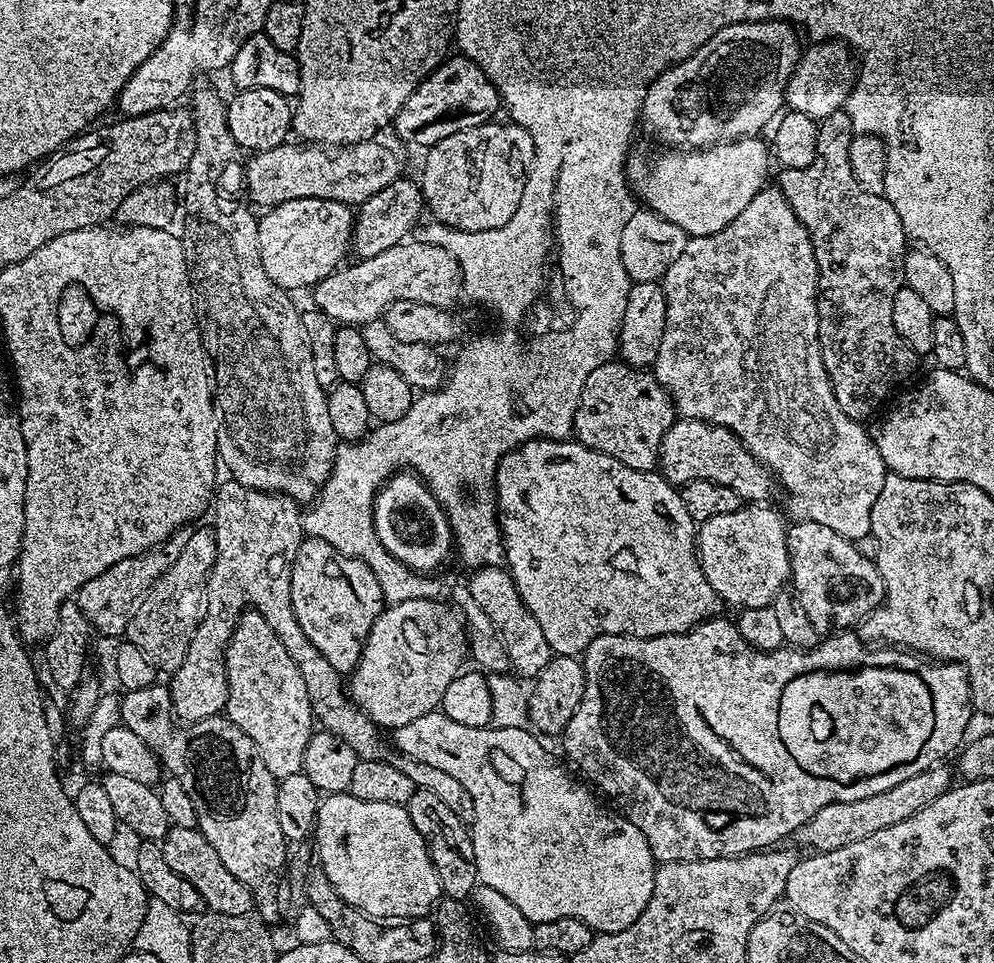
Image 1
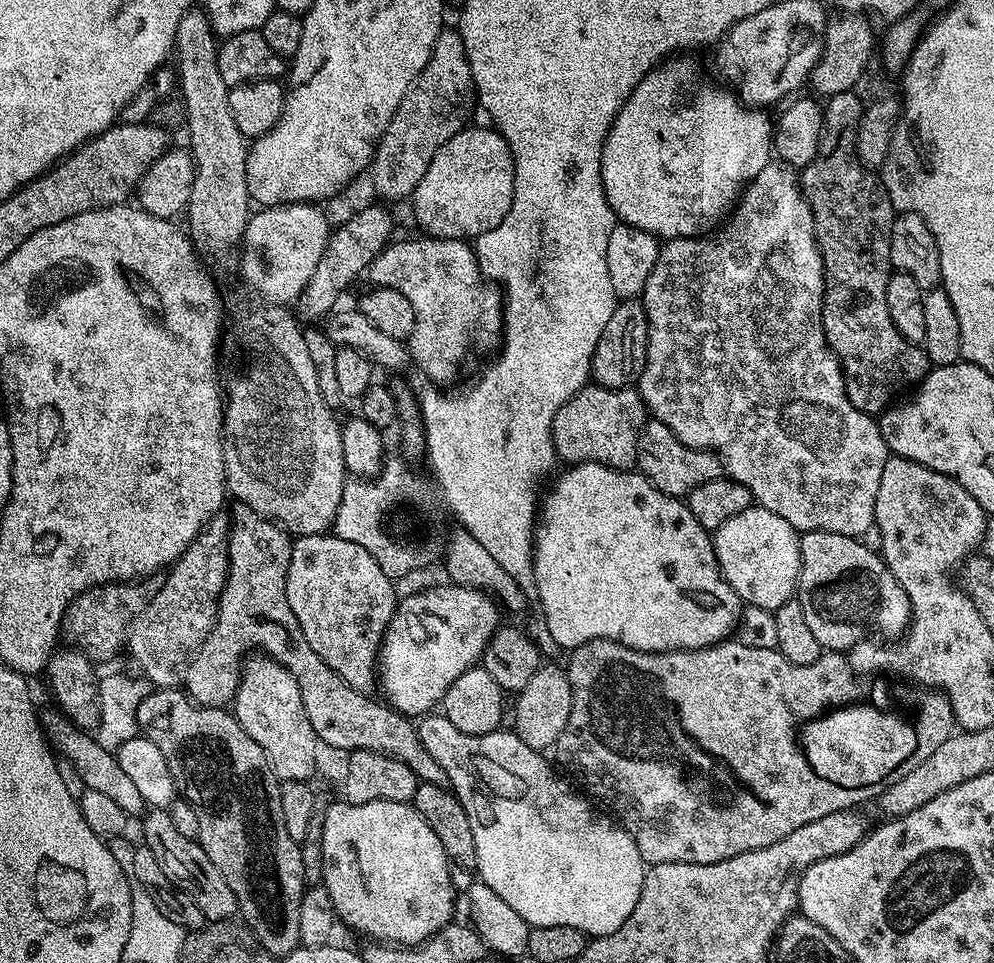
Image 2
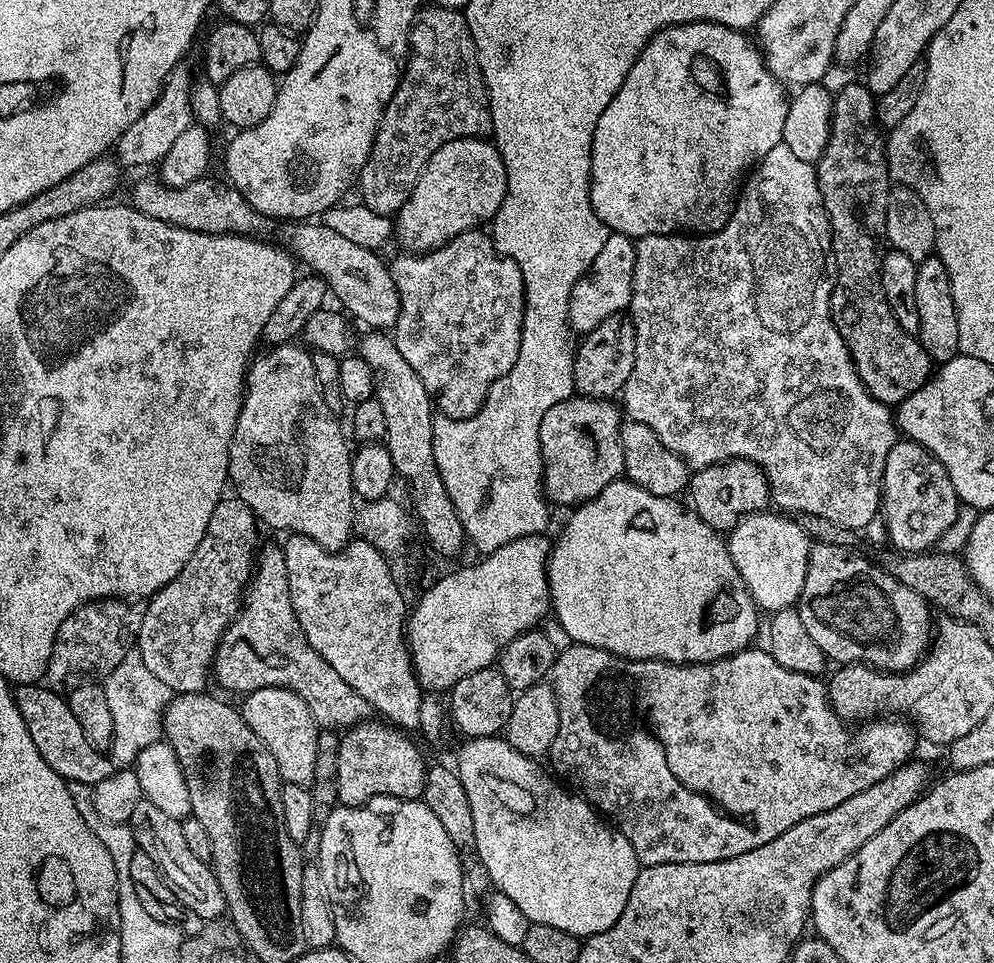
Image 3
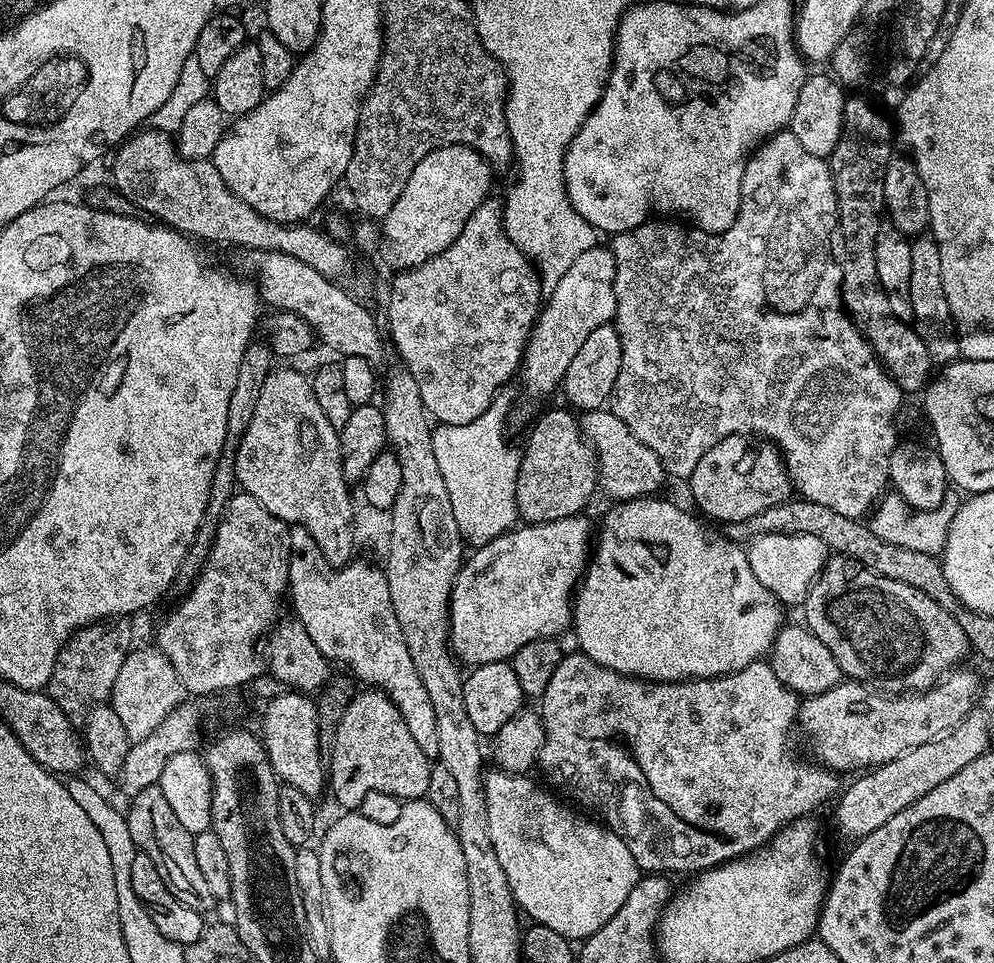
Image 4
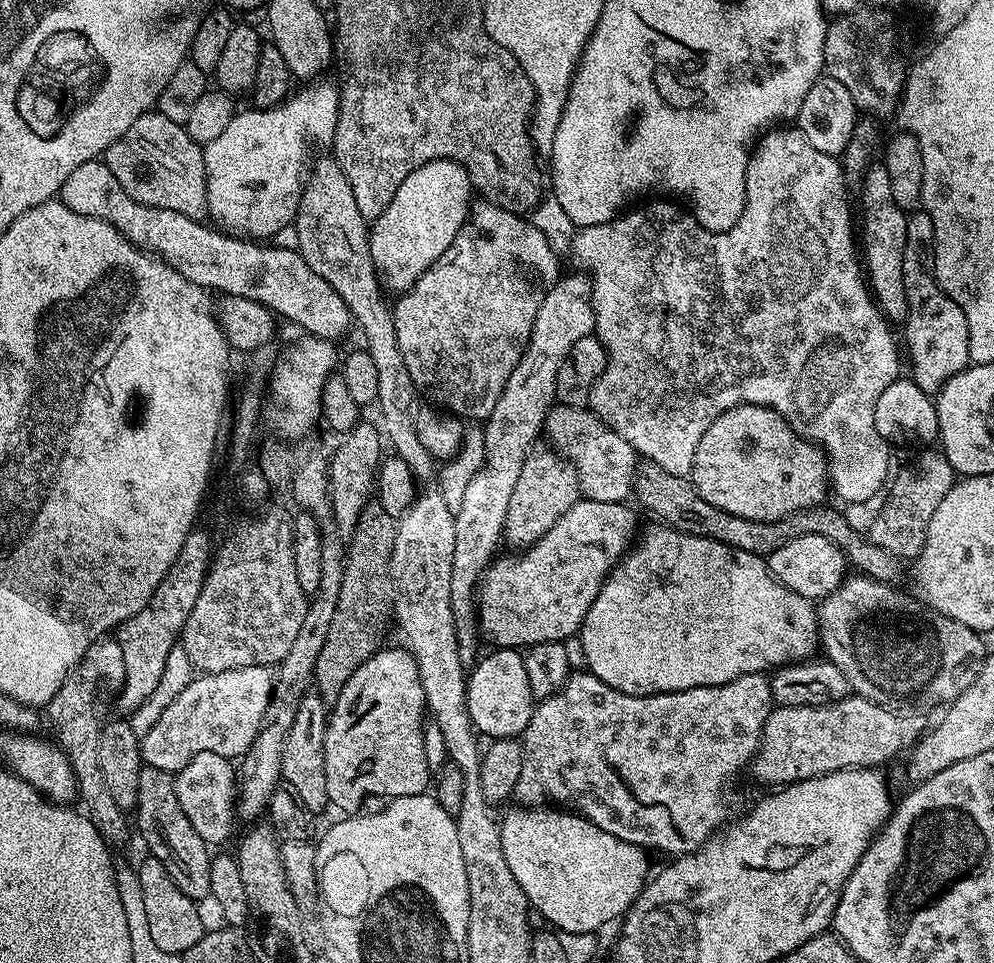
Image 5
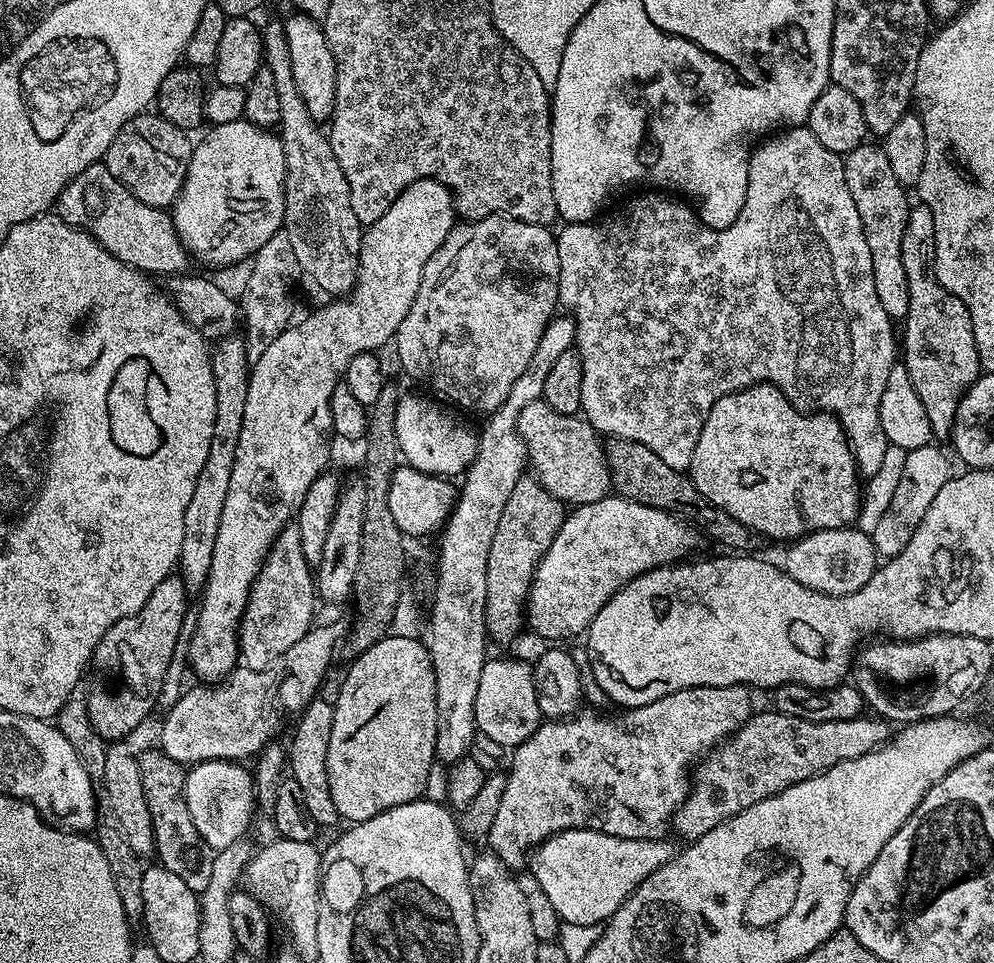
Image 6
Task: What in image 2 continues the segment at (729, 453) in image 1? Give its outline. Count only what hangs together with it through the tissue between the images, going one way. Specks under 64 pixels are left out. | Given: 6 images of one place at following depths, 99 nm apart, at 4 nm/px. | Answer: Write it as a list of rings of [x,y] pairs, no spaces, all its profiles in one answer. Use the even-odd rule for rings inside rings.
[[[649,419],[640,432],[636,447],[636,468],[652,481],[659,492],[677,498],[687,497],[698,486],[721,479],[720,457],[704,448],[691,448],[673,434],[662,422]]]

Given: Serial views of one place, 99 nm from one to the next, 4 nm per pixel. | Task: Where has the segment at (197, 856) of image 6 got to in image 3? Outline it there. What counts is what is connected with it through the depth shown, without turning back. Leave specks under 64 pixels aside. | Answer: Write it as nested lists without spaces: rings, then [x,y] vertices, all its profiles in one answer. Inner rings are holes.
[[[141,798],[134,806],[134,814],[130,814],[127,825],[133,830],[137,849],[154,858],[164,879],[179,893],[180,901],[190,910],[194,910],[198,918],[205,922],[216,922],[225,915],[222,886],[218,886],[218,878],[211,867],[205,861],[199,860],[189,849],[181,821],[170,818],[170,814],[165,814],[163,810],[158,810],[154,802]]]

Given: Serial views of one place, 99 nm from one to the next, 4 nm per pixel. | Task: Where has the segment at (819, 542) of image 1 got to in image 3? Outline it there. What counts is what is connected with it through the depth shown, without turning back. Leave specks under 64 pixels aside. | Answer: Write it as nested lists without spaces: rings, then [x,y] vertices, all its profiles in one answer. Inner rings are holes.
[[[833,544],[811,545],[808,554],[808,569],[806,570],[806,582],[802,586],[802,594],[798,601],[798,607],[802,614],[802,623],[806,626],[806,630],[814,638],[814,642],[821,648],[822,654],[829,661],[836,660],[837,665],[842,664],[867,664],[870,668],[875,668],[881,672],[907,672],[916,664],[924,659],[929,651],[930,645],[934,640],[934,615],[933,609],[928,601],[922,599],[917,592],[910,590],[910,586],[902,586],[902,582],[898,582],[883,567],[880,568],[876,564],[871,564],[864,556],[859,556],[856,550],[852,548],[843,548],[842,546],[834,546]]]

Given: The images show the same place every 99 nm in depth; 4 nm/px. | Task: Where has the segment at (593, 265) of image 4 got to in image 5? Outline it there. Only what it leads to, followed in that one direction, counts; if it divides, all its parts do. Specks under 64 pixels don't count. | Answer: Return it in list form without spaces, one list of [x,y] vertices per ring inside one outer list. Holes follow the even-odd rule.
[[[561,275],[556,285],[546,294],[542,306],[538,310],[538,318],[534,318],[534,330],[530,334],[528,348],[522,354],[518,366],[514,366],[514,374],[506,382],[502,390],[502,398],[494,406],[494,410],[483,421],[484,433],[484,465],[470,478],[462,496],[462,502],[455,509],[456,525],[454,526],[454,574],[450,574],[450,602],[456,619],[456,637],[462,662],[468,666],[477,659],[476,640],[478,641],[478,621],[476,619],[476,594],[480,586],[480,577],[492,563],[501,547],[506,522],[506,510],[510,510],[510,497],[514,494],[514,485],[518,482],[518,474],[522,474],[522,462],[537,447],[544,430],[544,419],[548,411],[557,403],[556,383],[558,370],[562,370],[562,362],[574,350],[574,345],[587,336],[593,335],[596,327],[594,310],[592,309],[592,282],[587,275]]]

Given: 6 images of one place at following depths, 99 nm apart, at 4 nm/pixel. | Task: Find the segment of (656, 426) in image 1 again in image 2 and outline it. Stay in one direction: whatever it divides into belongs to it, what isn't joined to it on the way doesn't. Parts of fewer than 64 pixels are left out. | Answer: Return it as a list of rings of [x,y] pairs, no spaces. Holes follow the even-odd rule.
[[[589,382],[579,388],[554,414],[552,441],[556,455],[569,465],[599,462],[607,468],[636,468],[636,447],[646,423],[644,400],[635,387],[604,388]]]

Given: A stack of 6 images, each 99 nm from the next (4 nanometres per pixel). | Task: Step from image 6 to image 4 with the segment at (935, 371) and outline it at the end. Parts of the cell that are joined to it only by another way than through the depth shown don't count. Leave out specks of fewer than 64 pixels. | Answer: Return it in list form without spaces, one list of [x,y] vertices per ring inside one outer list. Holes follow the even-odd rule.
[[[930,234],[915,237],[910,246],[910,306],[914,306],[911,323],[918,338],[926,342],[933,365],[943,366],[957,359],[960,342],[950,314],[950,302],[946,302],[946,290],[942,290],[942,254],[938,254],[938,242]]]

